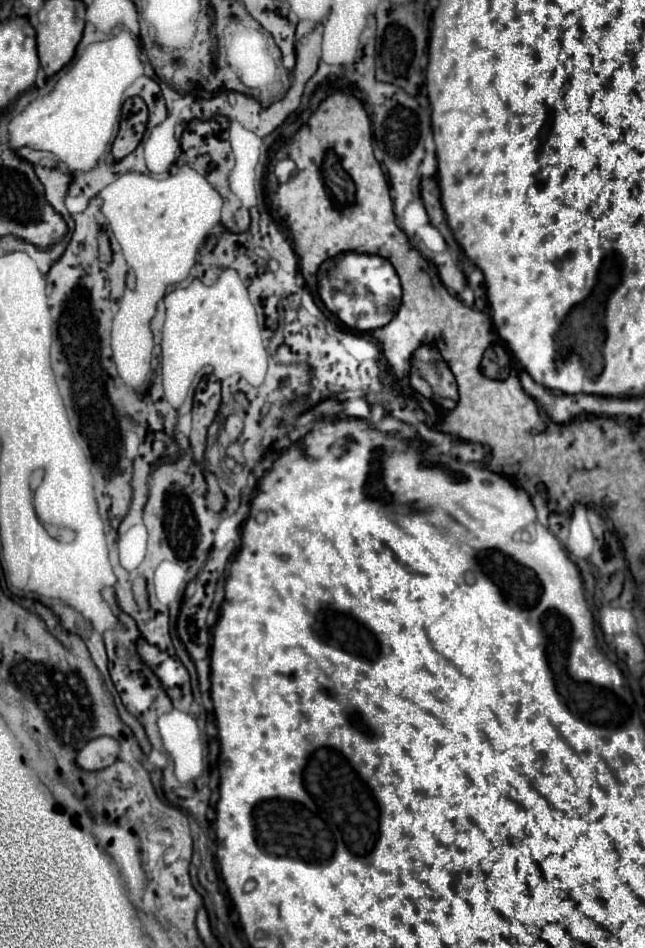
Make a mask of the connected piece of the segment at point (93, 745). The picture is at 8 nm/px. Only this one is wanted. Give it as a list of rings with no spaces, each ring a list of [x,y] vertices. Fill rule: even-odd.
[[[101,736],[91,740],[77,756],[77,764],[83,770],[103,770],[111,766],[119,756],[119,742],[109,736]]]

